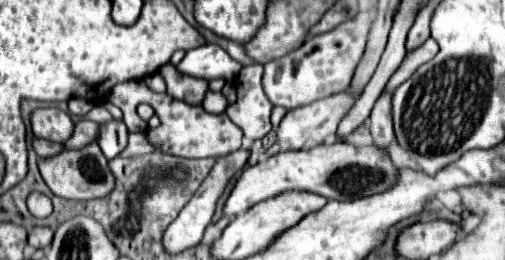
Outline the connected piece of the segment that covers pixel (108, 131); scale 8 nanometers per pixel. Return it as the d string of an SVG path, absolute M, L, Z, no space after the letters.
M112 120L108 124L102 124L100 126L102 132L100 132L100 138L98 138L98 146L102 148L104 156L108 160L112 160L114 156L118 156L124 148L126 148L126 138L128 138L128 130L122 122L118 120Z

